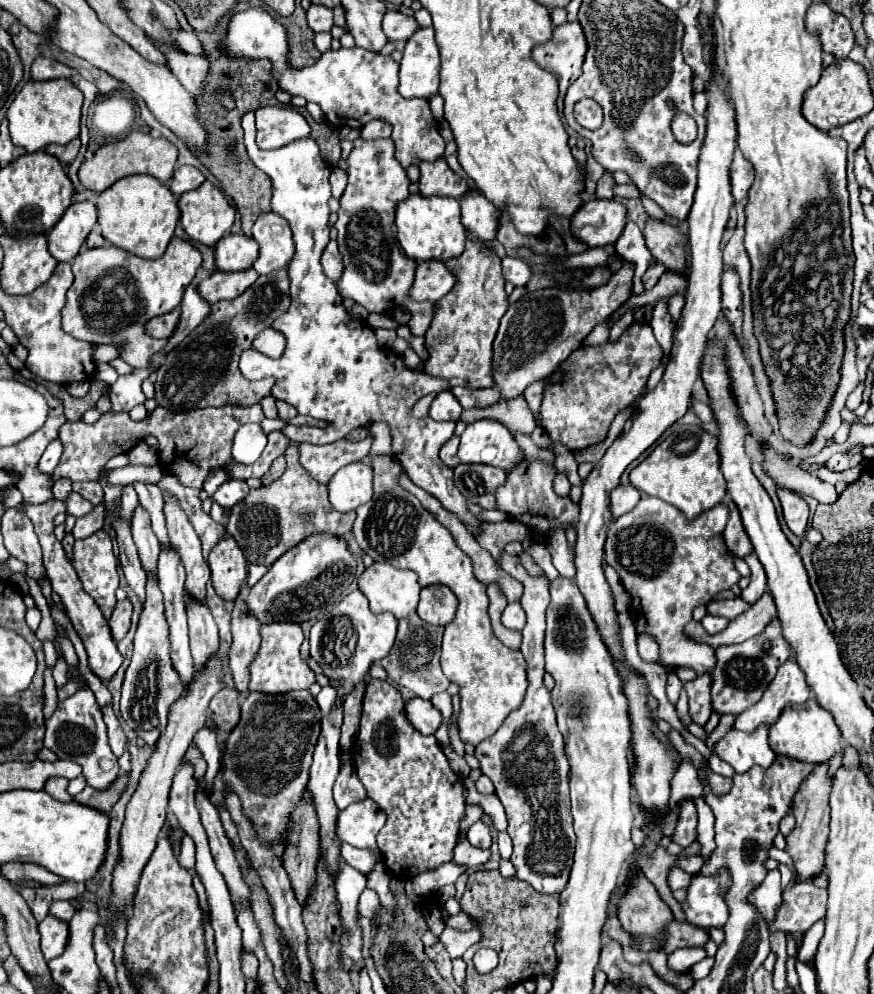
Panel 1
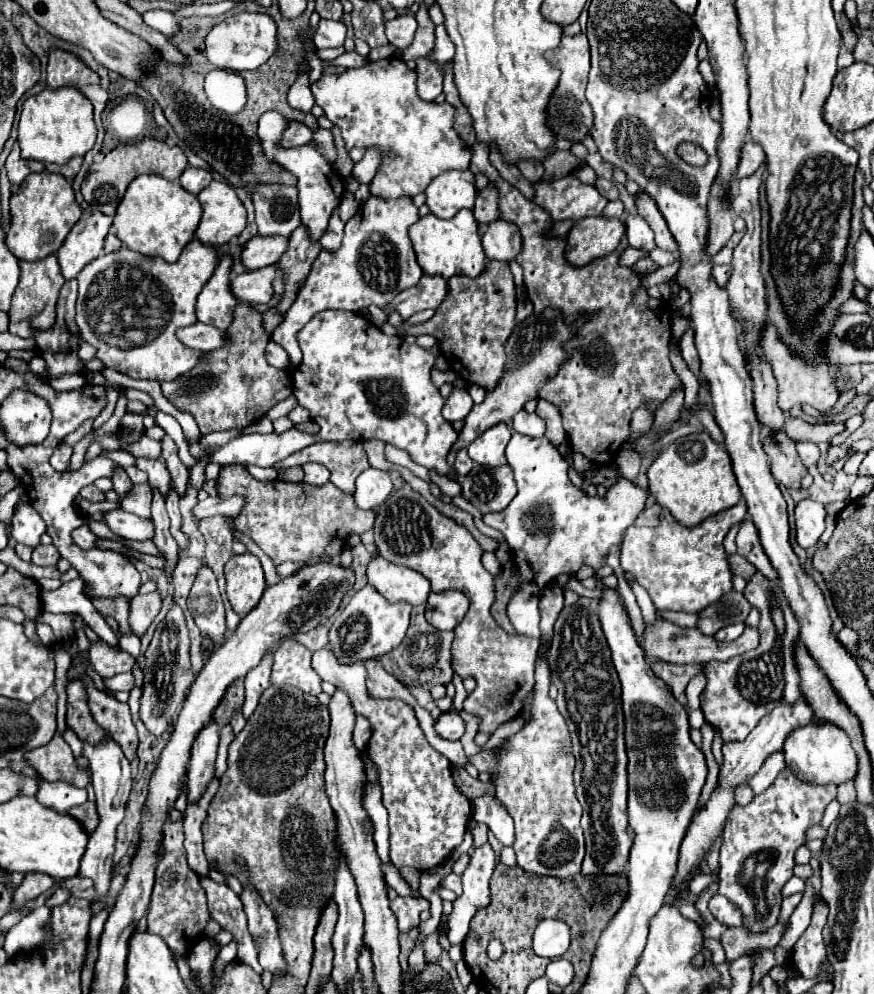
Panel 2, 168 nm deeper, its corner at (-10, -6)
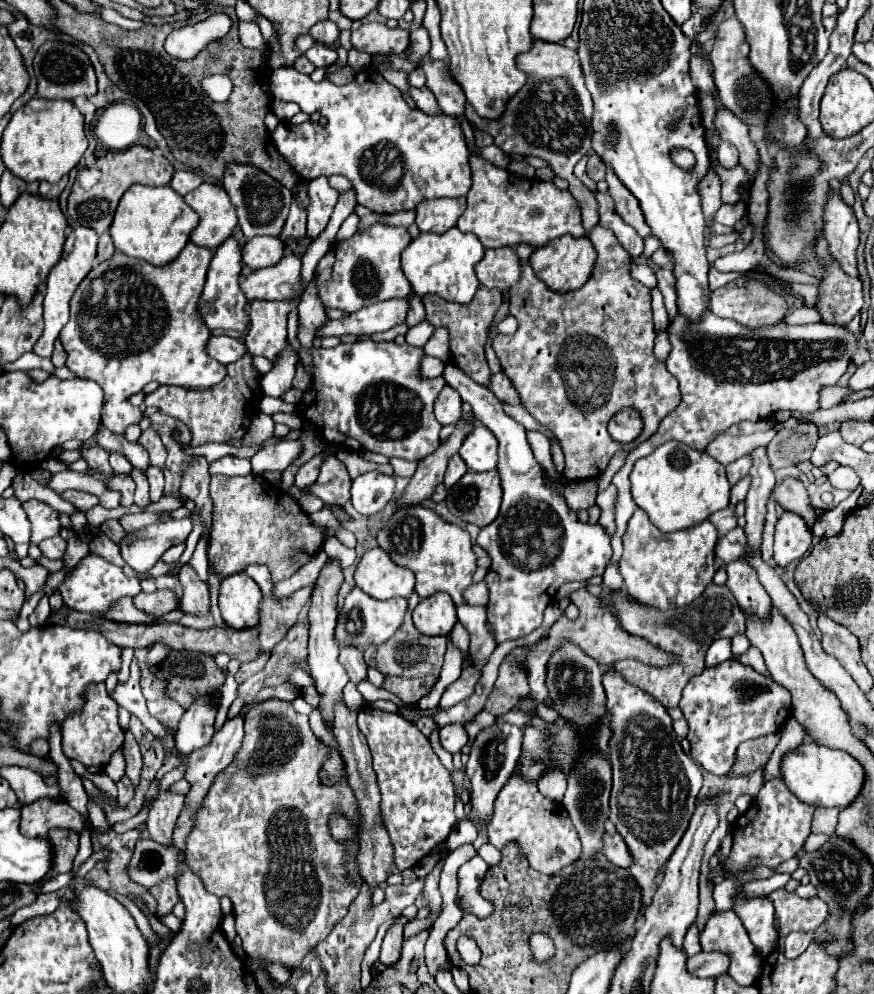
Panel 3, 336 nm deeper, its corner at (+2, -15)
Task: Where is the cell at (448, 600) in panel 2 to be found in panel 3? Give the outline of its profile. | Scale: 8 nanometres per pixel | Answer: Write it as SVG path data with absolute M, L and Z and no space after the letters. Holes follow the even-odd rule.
M433 594L417 604L413 610L413 622L419 632L425 632L427 636L447 636L457 622L455 604L445 594Z

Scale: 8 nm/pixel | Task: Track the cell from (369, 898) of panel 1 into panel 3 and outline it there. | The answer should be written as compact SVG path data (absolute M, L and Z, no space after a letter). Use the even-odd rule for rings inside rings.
M401 916L399 922L395 926L389 928L389 932L383 938L381 944L381 956L379 962L385 966L395 966L399 956L401 956L401 944L403 944L403 926L405 926L405 918Z

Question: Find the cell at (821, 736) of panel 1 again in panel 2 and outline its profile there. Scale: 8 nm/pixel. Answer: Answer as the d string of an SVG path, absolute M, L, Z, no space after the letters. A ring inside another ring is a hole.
M811 721L809 725L799 727L797 731L791 731L785 739L783 753L785 753L787 767L801 781L807 781L807 783L819 783L819 785L835 783L835 785L841 785L849 779L853 779L855 773L857 773L857 755L851 747L851 741L845 735L845 731L841 731L833 723Z

